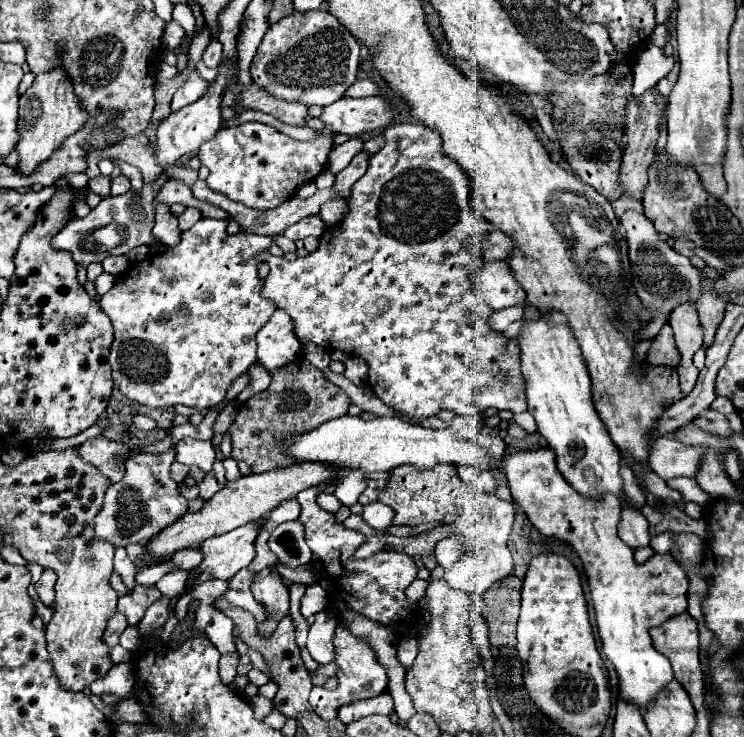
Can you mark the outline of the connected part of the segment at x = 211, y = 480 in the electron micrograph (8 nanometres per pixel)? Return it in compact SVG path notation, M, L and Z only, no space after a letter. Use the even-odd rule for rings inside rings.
M208 472L202 482L194 482L194 480L190 478L190 480L186 480L186 484L188 484L188 486L198 486L202 500L210 500L210 498L218 492L218 488L220 488L218 482L216 482L216 478L214 478L214 472Z

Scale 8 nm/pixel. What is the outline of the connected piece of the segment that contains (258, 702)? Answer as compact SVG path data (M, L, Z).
M256 696L256 698L252 700L252 708L254 708L256 720L264 720L264 718L274 710L274 704L272 704L272 700L268 700L268 698L264 698L264 696Z

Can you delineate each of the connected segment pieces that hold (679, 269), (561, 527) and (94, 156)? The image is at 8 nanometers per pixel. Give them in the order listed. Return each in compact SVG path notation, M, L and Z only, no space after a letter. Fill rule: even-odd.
M628 210L620 218L620 222L626 230L626 238L630 246L630 262L632 262L632 276L634 276L632 282L634 282L636 294L640 296L646 310L652 312L652 320L646 326L646 332L650 332L650 338L654 338L662 330L662 326L668 322L676 306L686 302L696 306L700 296L700 286L704 280L704 268L692 266L686 256L678 254L674 248L662 242L658 238L658 232L654 230L652 220L648 220L644 214Z
M550 448L514 452L504 458L498 468L508 478L512 500L524 508L530 522L542 534L572 544L582 558L602 650L618 672L622 700L638 706L640 712L646 712L646 706L656 700L658 692L674 680L670 662L656 652L648 630L662 624L668 616L686 612L688 578L682 566L672 554L654 554L644 566L638 566L634 562L634 550L618 536L622 512L620 498L610 494L598 500L580 496L556 470L554 452Z
M144 134L124 138L120 144L114 144L112 148L90 152L90 156L86 156L88 166L86 166L86 172L84 172L88 178L94 178L94 176L100 174L100 170L96 166L100 158L122 160L122 162L128 162L128 164L136 166L142 172L144 184L150 184L150 186L154 186L158 176L162 174L162 168L158 168L158 162L154 160L154 154L146 148L146 136Z

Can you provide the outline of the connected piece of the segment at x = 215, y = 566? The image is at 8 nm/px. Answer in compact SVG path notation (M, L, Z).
M250 522L222 536L214 536L202 542L202 562L198 568L198 580L220 578L226 580L234 576L240 568L246 568L254 558L254 538L258 534L258 524Z

